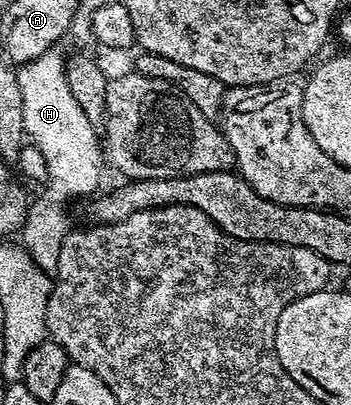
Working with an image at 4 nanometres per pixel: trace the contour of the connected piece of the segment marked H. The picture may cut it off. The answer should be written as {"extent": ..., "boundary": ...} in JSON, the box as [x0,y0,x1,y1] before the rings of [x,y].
{"extent":[18,49,104,275],"boundary":[[[57,49],[49,50],[48,53],[40,55],[36,60],[25,63],[18,70],[18,79],[20,80],[20,93],[24,96],[24,128],[26,129],[26,137],[32,143],[33,146],[40,150],[42,156],[44,156],[44,161],[47,165],[47,180],[44,183],[44,192],[39,196],[38,200],[34,201],[27,207],[27,214],[25,218],[25,224],[22,226],[20,231],[20,242],[21,245],[25,247],[32,260],[36,265],[45,271],[48,275],[55,275],[57,273],[60,248],[63,246],[63,240],[68,232],[68,225],[66,226],[66,216],[64,214],[64,208],[62,204],[80,196],[86,196],[88,194],[93,195],[98,189],[98,181],[102,178],[102,166],[104,170],[104,150],[100,145],[100,138],[96,135],[95,127],[88,124],[88,116],[84,116],[84,112],[80,108],[80,104],[76,104],[76,100],[72,100],[72,91],[68,88],[68,80],[66,79],[66,64],[63,55],[58,55],[59,51]]]}

